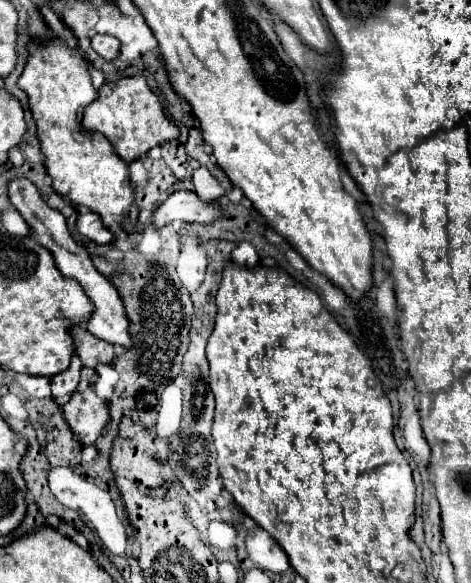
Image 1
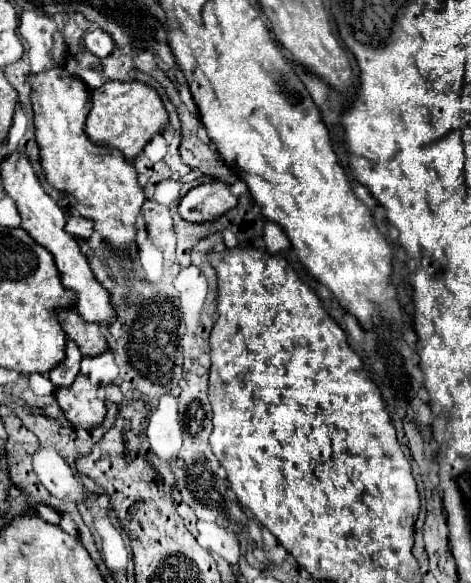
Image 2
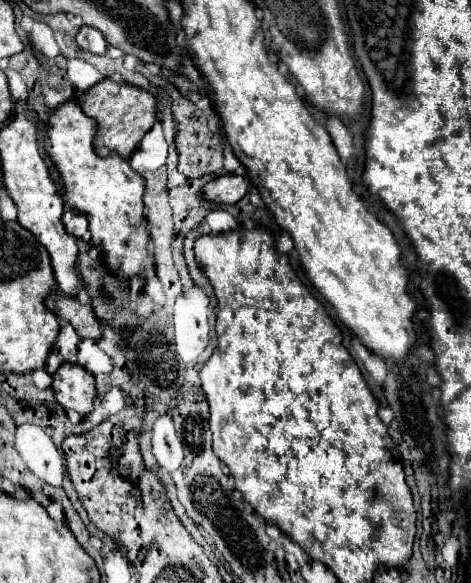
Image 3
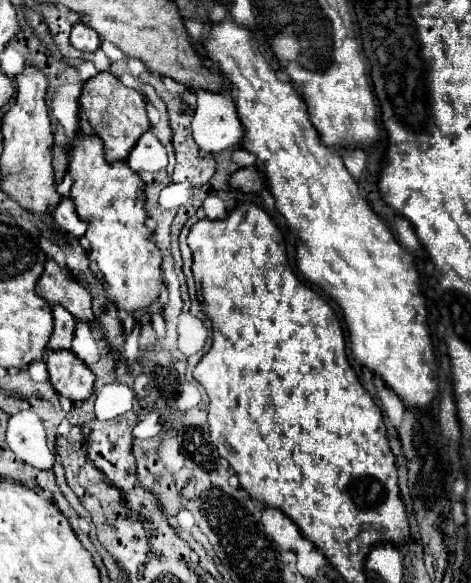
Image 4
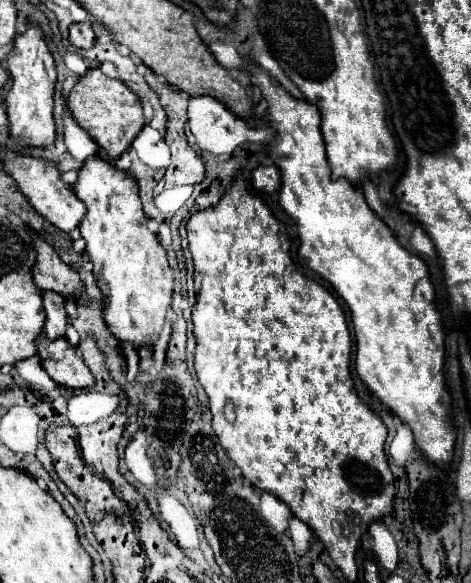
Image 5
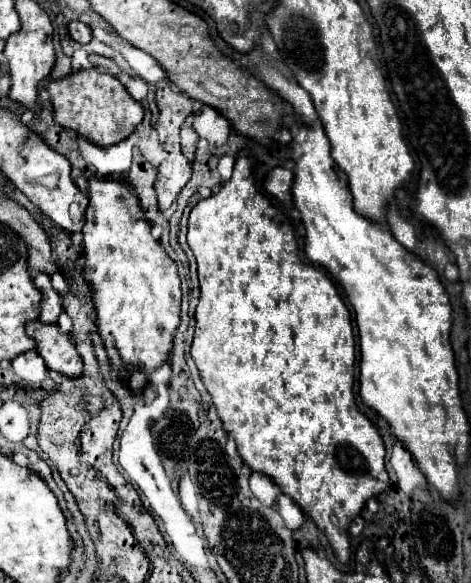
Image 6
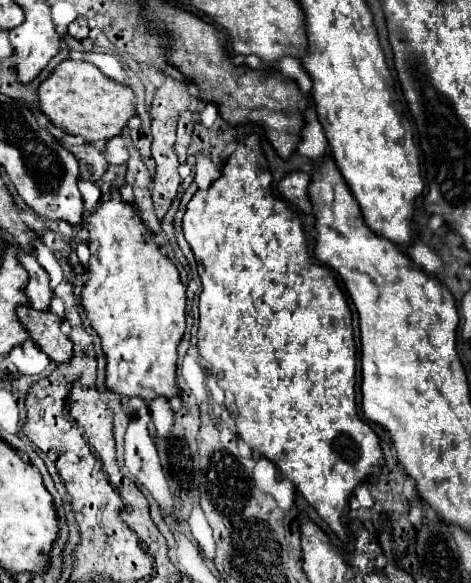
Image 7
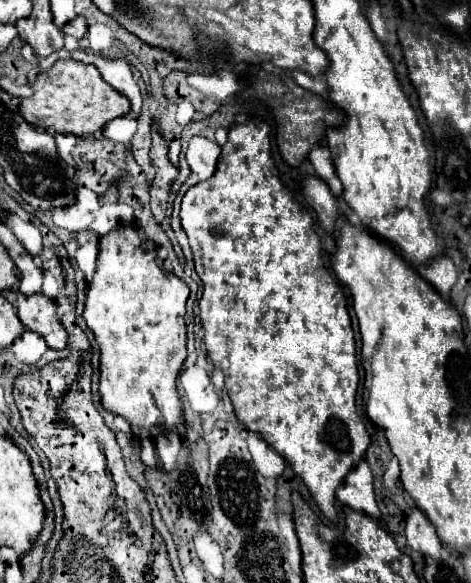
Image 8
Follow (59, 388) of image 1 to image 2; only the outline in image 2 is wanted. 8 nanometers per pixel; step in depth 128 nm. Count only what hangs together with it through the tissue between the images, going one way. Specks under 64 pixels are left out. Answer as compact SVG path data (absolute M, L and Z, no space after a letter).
M66 340L66 356L64 360L54 368L50 370L50 380L54 386L70 386L76 378L76 374L80 372L80 360L82 360L82 352L80 348L74 344L74 340Z

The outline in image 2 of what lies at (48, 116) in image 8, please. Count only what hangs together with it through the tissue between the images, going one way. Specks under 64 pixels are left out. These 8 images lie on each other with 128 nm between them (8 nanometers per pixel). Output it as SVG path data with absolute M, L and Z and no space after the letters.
M106 82L92 90L92 108L86 118L86 134L92 142L118 148L126 160L134 160L154 132L160 132L166 122L168 114L156 90L142 82Z

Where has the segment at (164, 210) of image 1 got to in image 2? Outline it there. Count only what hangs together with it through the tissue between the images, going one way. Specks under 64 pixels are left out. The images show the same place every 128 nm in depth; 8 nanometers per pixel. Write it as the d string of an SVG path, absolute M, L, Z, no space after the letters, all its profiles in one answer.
M222 180L204 182L194 186L178 204L182 218L190 222L208 222L224 214L238 204L238 196L230 192L230 186Z

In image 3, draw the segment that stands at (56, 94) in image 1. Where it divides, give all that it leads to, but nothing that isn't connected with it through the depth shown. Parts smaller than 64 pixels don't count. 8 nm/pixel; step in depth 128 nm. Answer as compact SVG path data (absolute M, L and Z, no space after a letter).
M70 100L50 114L46 152L64 180L68 204L78 212L86 212L92 244L100 244L106 268L122 280L132 280L134 276L144 276L144 260L150 256L150 236L142 204L144 178L120 156L100 158L94 152L94 138L96 120L88 118L76 102Z

